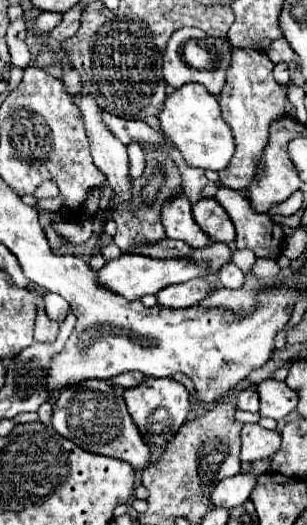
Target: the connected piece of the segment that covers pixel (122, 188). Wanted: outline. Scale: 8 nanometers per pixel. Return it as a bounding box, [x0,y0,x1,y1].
[62,70,132,204]

